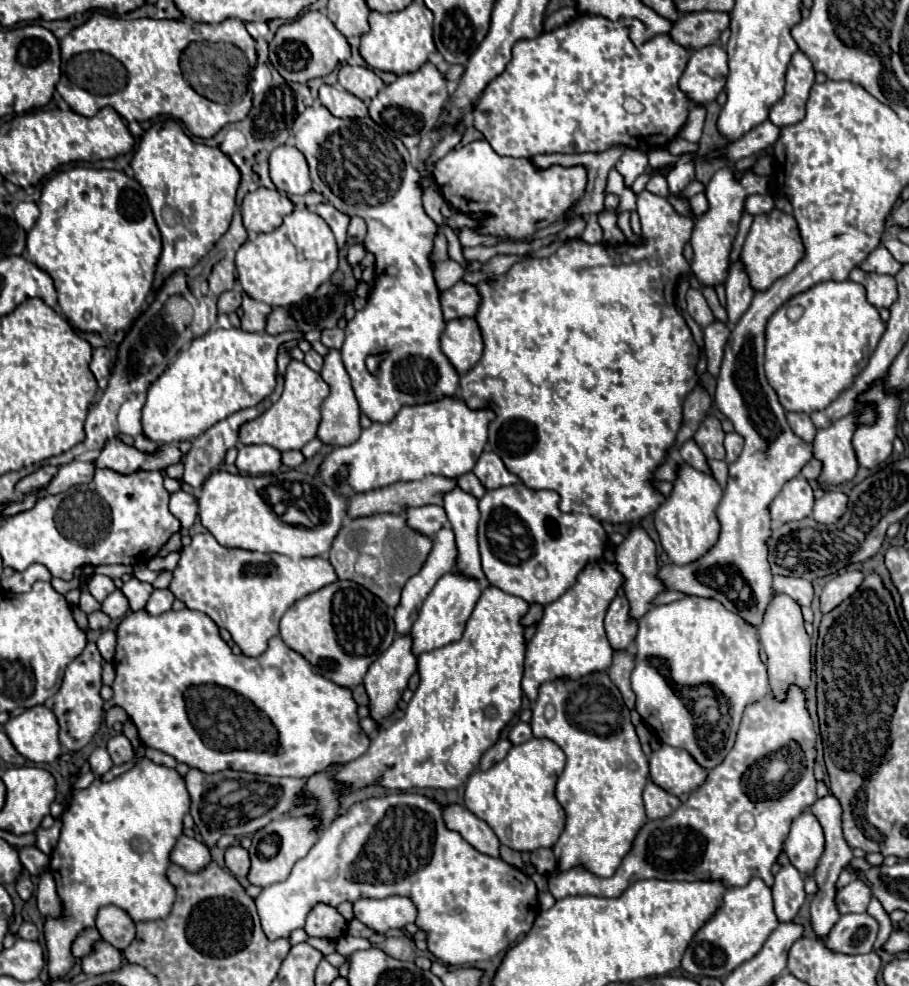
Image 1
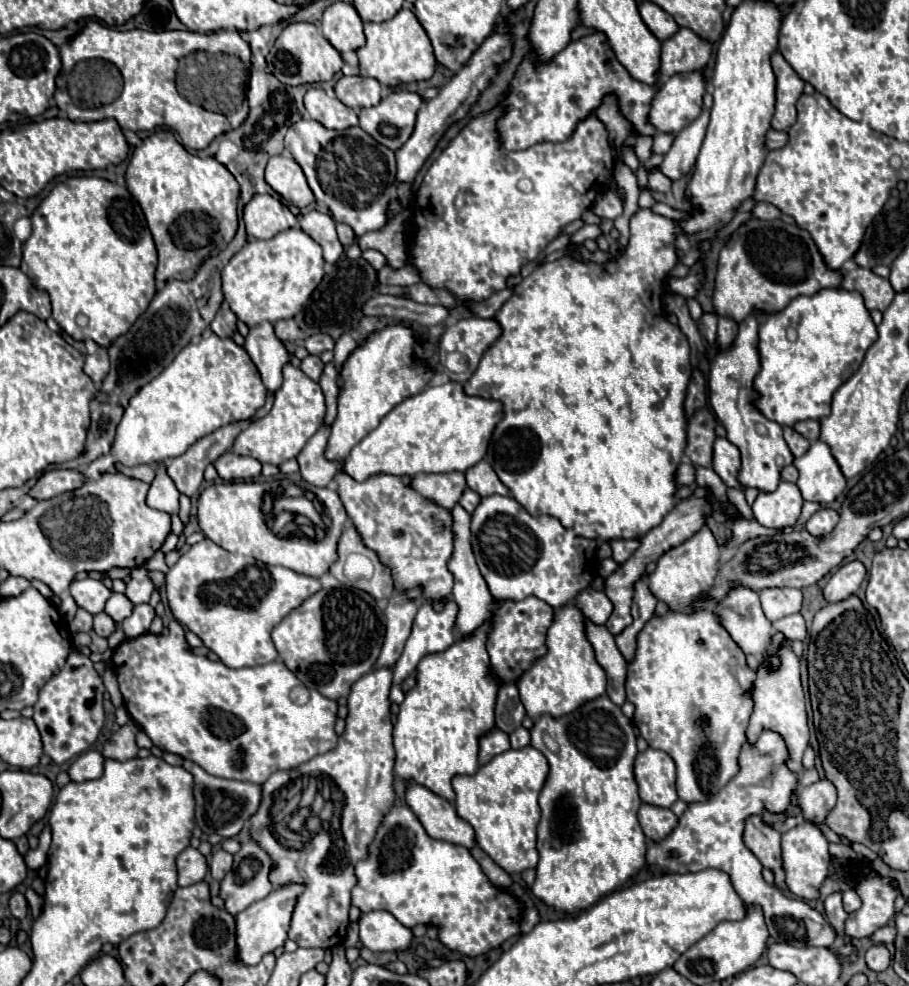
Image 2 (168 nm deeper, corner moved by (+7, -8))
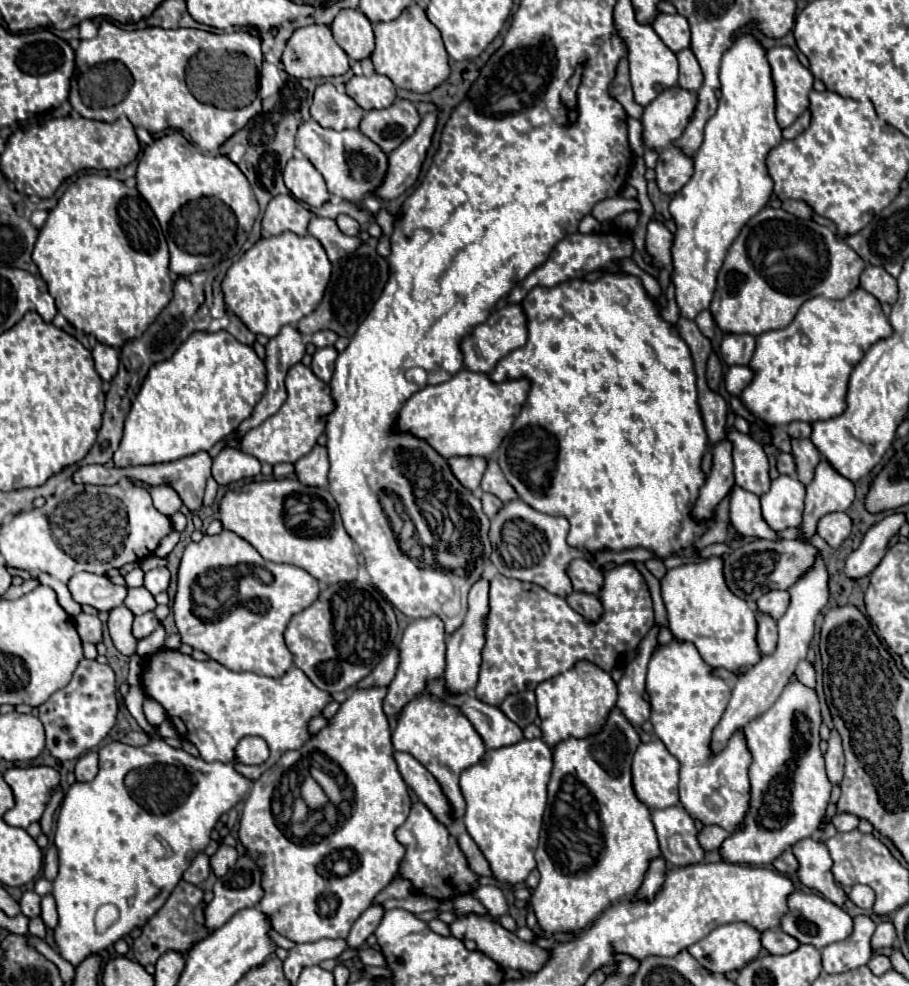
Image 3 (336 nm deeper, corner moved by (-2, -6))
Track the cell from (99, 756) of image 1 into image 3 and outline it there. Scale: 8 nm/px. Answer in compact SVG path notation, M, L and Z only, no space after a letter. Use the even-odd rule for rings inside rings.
M90 751L76 761L76 781L92 781L98 773L98 753Z

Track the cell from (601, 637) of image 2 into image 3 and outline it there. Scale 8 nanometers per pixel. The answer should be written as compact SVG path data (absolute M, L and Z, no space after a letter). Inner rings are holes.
M572 591L572 593L566 597L566 601L568 601L568 605L570 605L574 611L582 613L586 619L598 619L600 613L602 613L602 605L600 605L598 597L592 595L592 593Z

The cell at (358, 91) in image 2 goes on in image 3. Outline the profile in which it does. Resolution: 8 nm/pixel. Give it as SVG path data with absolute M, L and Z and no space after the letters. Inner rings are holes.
M384 75L352 77L346 83L346 93L366 111L390 107L396 99L396 87Z

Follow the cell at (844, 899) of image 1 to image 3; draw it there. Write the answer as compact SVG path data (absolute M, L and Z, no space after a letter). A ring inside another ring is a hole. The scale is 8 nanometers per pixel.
M854 885L848 897L850 897L850 901L854 901L858 907L862 907L862 909L872 909L876 895L874 895L874 891L872 891L870 887L866 887L866 885Z

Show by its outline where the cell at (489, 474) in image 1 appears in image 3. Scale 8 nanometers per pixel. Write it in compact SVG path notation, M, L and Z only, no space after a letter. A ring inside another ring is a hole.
M494 459L488 461L488 469L486 469L484 477L482 477L482 489L484 489L486 493L496 495L502 503L508 503L508 501L518 499L514 487L506 481L506 477L504 477L502 471L500 471L500 465L498 465Z

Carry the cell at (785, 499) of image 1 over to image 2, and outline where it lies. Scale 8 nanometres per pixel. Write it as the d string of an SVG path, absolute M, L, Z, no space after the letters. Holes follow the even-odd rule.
M781 481L773 493L759 493L753 503L753 515L763 527L779 529L797 523L803 507L801 491L795 483Z

